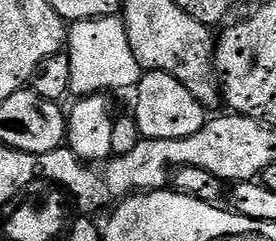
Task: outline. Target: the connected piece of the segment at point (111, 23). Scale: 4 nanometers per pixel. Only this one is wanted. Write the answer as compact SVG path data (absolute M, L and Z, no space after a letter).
M102 16L96 20L74 21L69 28L66 47L69 66L73 70L71 91L76 97L111 94L114 93L114 88L134 89L145 75L145 70L139 65L137 58L133 58L133 46L129 46L127 27L124 26L119 16Z

